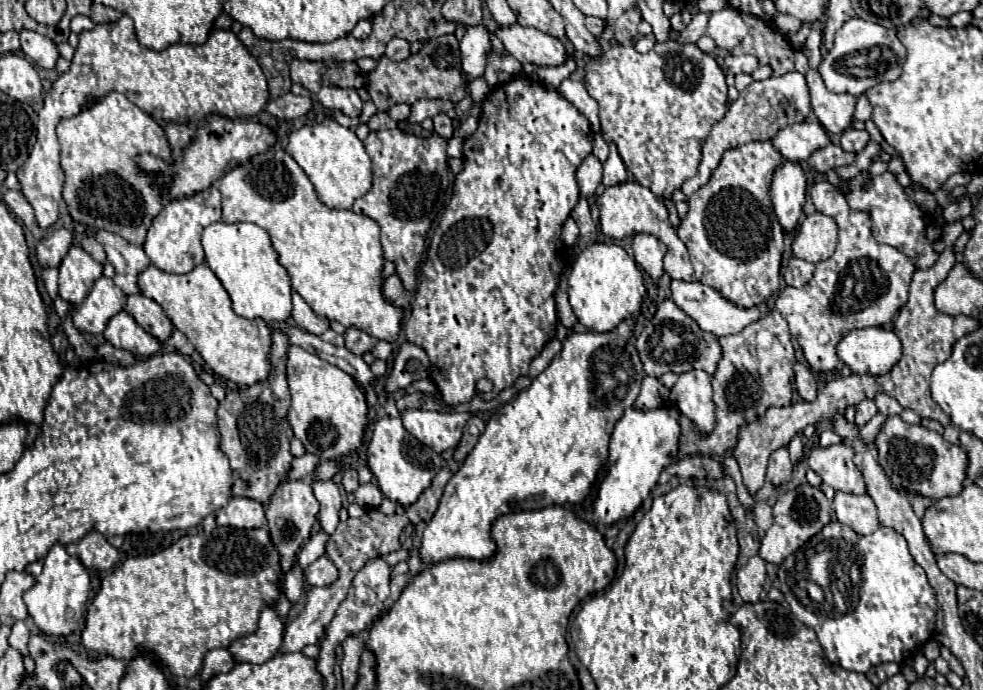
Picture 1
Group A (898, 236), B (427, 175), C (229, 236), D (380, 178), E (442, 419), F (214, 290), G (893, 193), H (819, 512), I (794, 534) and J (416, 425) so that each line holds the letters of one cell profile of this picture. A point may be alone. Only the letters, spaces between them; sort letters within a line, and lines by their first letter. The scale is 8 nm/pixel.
A G
B D
C
E J
F
H I

